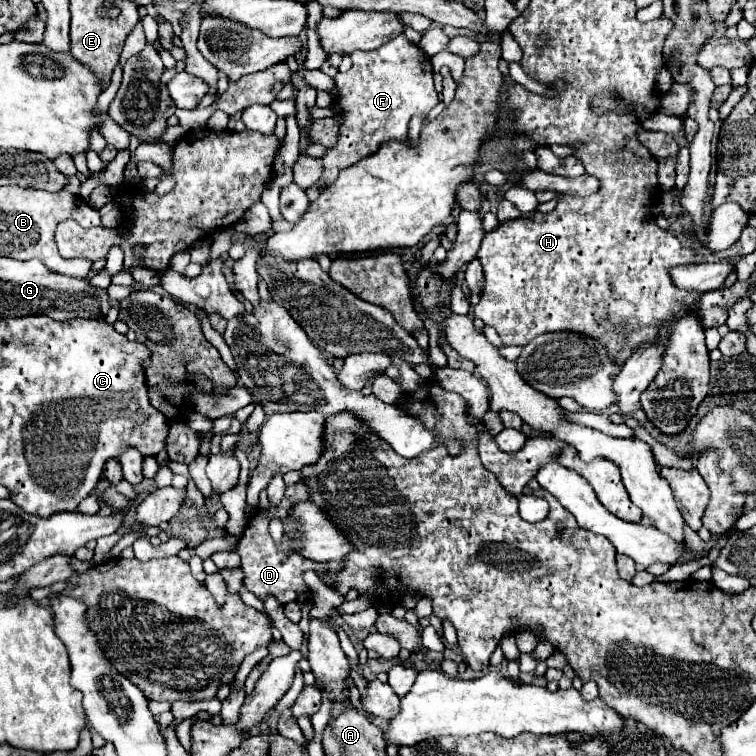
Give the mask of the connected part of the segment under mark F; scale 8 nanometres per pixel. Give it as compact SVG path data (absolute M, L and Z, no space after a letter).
M404 34L374 52L356 50L350 58L352 68L334 76L334 84L340 90L340 96L334 102L340 110L342 130L336 148L330 148L322 158L324 174L320 182L326 184L332 184L340 170L378 152L378 148L390 138L406 138L410 118L414 114L428 114L440 102L440 94L434 90L432 82L434 70L430 58Z

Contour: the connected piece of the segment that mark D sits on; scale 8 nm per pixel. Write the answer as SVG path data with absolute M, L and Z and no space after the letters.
M282 498L282 502L278 506L270 506L266 512L262 512L260 508L252 514L252 518L248 520L248 526L238 542L238 554L242 558L242 570L246 574L246 588L256 594L260 600L264 600L266 596L274 596L280 604L288 604L294 602L300 594L308 592L310 588L304 584L302 574L312 570L316 572L320 578L326 578L330 574L330 566L322 564L322 562L314 562L308 560L304 556L298 554L298 550L294 550L288 542L288 536L284 534L282 544L276 544L268 532L268 524L272 518L280 518L284 524L290 522L290 512L294 508L294 502L290 502L288 498Z

